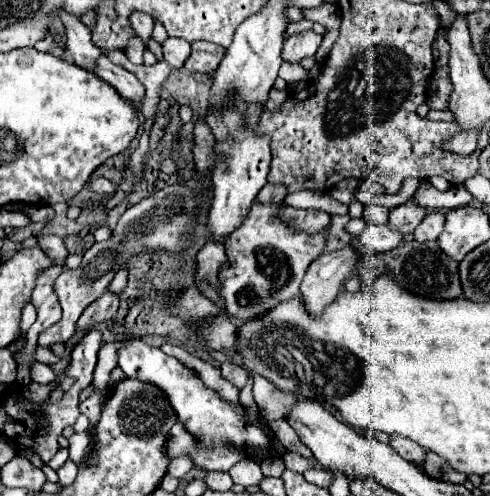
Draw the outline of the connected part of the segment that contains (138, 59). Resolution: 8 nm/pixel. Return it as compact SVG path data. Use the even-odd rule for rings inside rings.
M134 36L130 38L129 44L125 49L126 55L128 59L136 64L142 65L143 62L143 52L144 52L144 44L142 39L139 36Z

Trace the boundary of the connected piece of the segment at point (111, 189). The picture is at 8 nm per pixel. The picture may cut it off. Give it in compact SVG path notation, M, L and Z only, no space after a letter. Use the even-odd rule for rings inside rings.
M96 178L96 180L90 184L90 188L92 188L94 192L98 192L98 194L104 194L104 196L114 196L114 194L116 194L114 182L110 182L110 180L106 180L106 178Z

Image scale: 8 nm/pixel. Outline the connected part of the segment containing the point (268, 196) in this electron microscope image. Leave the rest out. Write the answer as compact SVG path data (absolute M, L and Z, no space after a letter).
M266 183L266 185L258 193L256 200L263 204L268 202L279 203L284 200L286 195L287 189L284 185Z

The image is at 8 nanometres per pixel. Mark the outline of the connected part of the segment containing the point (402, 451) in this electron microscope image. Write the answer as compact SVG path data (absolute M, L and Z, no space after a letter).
M392 436L390 446L408 462L412 464L424 464L424 456L426 456L426 448L422 448L420 444L404 438L404 436Z

